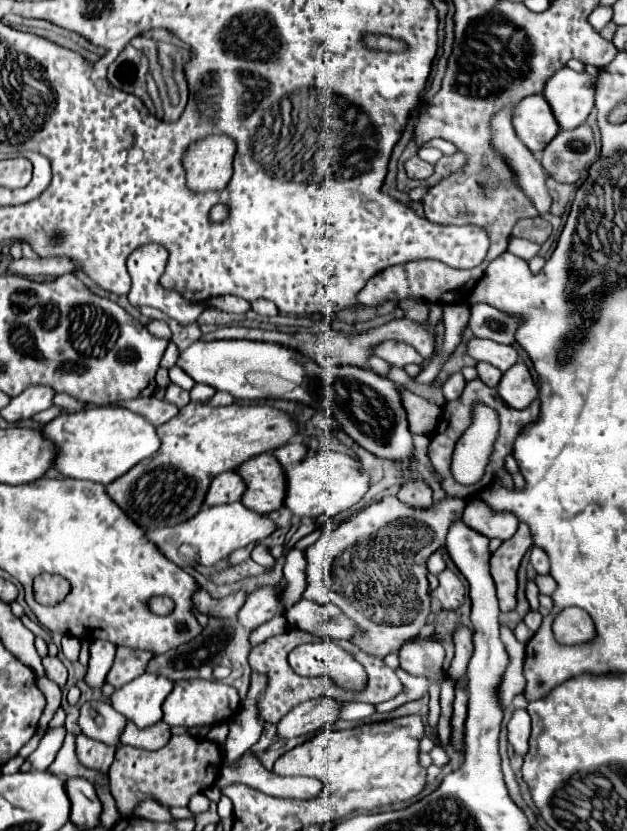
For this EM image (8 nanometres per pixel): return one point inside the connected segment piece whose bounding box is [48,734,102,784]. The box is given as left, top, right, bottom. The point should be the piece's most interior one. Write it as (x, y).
(65, 765)

